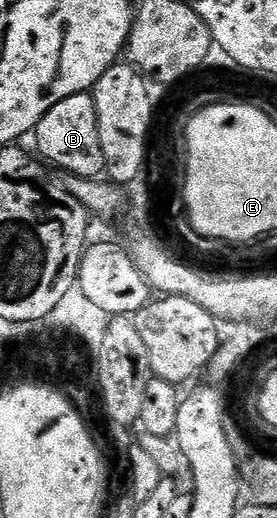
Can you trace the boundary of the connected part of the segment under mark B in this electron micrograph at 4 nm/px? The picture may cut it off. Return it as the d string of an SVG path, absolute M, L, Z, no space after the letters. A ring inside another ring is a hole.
M91 94L71 95L66 97L66 101L58 101L58 105L51 107L40 119L34 138L35 150L53 168L61 167L68 175L77 175L80 179L96 179L105 170L102 142L99 140L98 113Z

